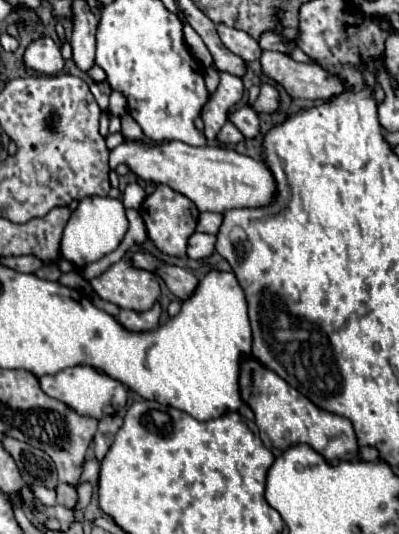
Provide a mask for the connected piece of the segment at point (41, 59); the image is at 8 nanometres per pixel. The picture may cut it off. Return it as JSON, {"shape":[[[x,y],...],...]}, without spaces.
{"shape":[[[42,36],[28,44],[24,64],[42,74],[58,74],[64,68],[64,58],[60,54],[60,46],[52,38]]]}

